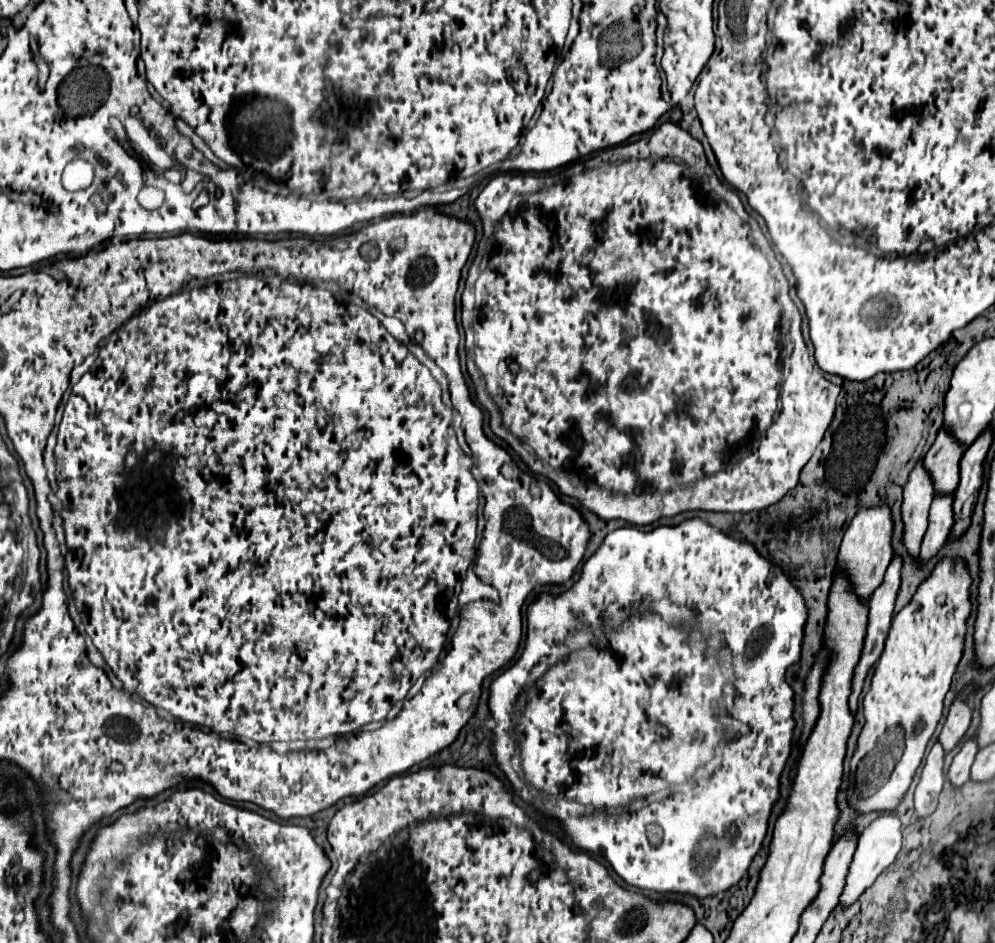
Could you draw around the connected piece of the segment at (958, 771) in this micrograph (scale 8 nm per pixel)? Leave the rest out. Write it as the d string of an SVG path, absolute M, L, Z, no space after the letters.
M974 736L970 740L964 742L962 750L954 756L954 762L948 770L948 780L954 786L962 786L968 778L970 778L970 764L974 764L974 756L978 754L978 744L974 740Z

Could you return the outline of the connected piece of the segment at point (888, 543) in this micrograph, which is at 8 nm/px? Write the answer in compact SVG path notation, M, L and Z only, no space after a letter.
M886 502L880 504L880 506L862 508L852 518L852 522L850 522L850 526L844 534L842 546L840 546L838 568L848 572L850 580L854 584L854 590L860 598L868 598L882 584L884 572L886 572L890 560L894 558L892 534L894 534L894 520L892 520L890 506Z

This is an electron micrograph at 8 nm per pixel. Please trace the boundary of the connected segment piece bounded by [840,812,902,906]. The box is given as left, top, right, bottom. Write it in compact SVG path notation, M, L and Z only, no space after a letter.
M894 812L880 814L858 838L858 850L854 854L850 874L846 876L846 886L842 890L840 902L846 904L846 906L856 902L858 896L878 878L878 874L896 860L896 854L900 852L900 848L902 848L902 822L900 822L900 816L894 814Z

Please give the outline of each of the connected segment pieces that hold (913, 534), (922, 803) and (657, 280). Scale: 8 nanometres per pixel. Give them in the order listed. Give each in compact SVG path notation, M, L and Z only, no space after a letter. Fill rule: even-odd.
M922 460L910 472L906 488L904 488L904 504L902 504L902 520L904 520L904 544L912 556L918 556L920 542L926 532L930 504L934 500L934 482L930 480L930 472L926 472Z
M936 742L926 758L920 782L914 792L914 804L916 804L916 818L924 818L934 812L938 804L938 794L944 784L944 748Z
M672 122L660 124L652 138L644 142L608 148L586 162L572 164L564 172L558 184L550 186L546 186L550 180L529 176L530 173L498 173L480 193L484 198L479 194L474 202L484 236L478 242L478 252L461 297L462 327L468 358L472 358L474 364L474 368L469 366L467 370L476 386L476 398L490 414L490 430L496 432L534 474L550 478L564 496L576 498L582 508L594 512L600 520L620 518L632 524L650 524L660 516L674 516L686 510L754 512L776 504L798 484L800 470L832 424L840 386L826 380L814 356L810 356L800 330L800 312L788 294L788 280L782 274L774 250L770 250L768 240L760 232L758 222L744 212L740 198L718 180L706 162L704 146ZM692 168L702 168L702 172L696 174Z

